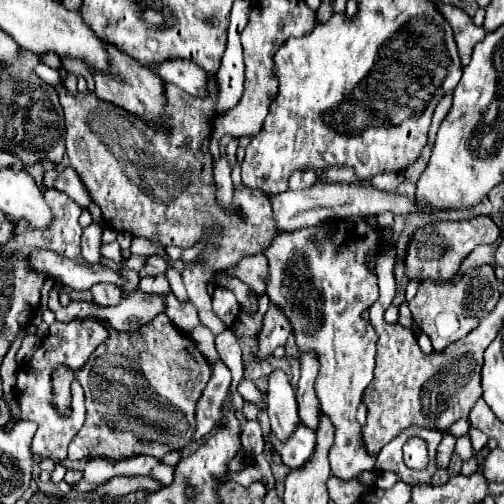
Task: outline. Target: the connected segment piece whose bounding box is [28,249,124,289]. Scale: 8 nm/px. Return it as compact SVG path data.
M32 249L28 255L28 267L46 271L50 277L60 279L66 287L72 289L90 289L92 283L108 281L118 287L122 287L122 275L102 267L100 263L88 263L86 259L78 257L76 261L68 261L68 257L60 257L58 253L44 251L44 249Z

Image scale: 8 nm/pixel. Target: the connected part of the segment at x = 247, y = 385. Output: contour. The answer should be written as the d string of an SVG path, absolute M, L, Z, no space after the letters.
M242 379L242 381L240 381L238 393L240 393L244 399L252 401L252 403L261 403L261 401L264 401L264 393L262 393L250 379Z

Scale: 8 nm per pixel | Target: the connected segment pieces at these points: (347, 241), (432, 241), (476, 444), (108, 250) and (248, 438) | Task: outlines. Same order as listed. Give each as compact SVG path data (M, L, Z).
M349 217L335 220L330 241L322 247L312 243L314 227L280 233L266 249L270 275L266 293L290 319L300 351L314 351L320 357L320 375L316 379L316 395L320 409L332 419L336 439L330 449L332 475L354 479L358 473L374 469L376 457L366 453L362 445L356 409L362 393L372 381L376 331L362 321L362 311L378 299L376 275L366 267L366 253L378 253L382 245L382 229L372 217Z
M480 215L474 219L462 219L462 221L442 221L426 229L420 229L414 233L414 239L408 247L406 277L408 279L418 277L422 281L424 279L448 281L458 271L462 259L474 251L474 247L496 243L498 237L500 237L500 229L488 215Z
M470 427L470 431L468 431L468 435L470 435L470 439L472 439L472 447L474 447L474 453L478 453L484 445L486 445L486 441L488 441L488 437L480 431L480 429L476 429L476 427Z
M114 241L114 243L108 243L108 245L102 245L102 255L106 259L112 259L116 263L122 261L122 255L120 255L120 245Z
M250 421L242 427L240 439L245 452L253 456L258 456L263 452L265 440L259 421Z

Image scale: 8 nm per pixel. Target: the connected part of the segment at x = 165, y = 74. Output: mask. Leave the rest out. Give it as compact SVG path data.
M162 61L160 65L152 65L152 71L166 83L174 83L190 95L206 97L206 73L192 61Z

